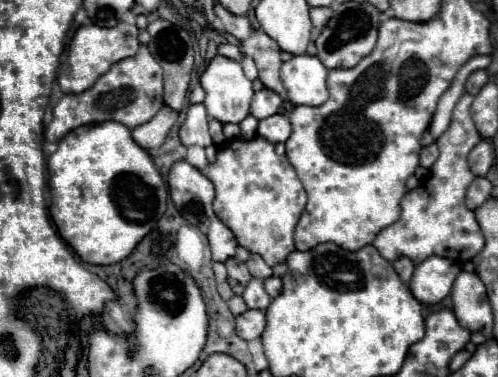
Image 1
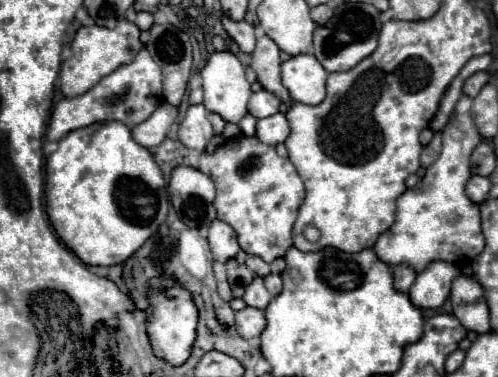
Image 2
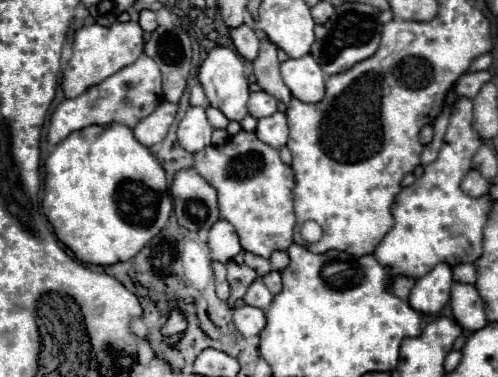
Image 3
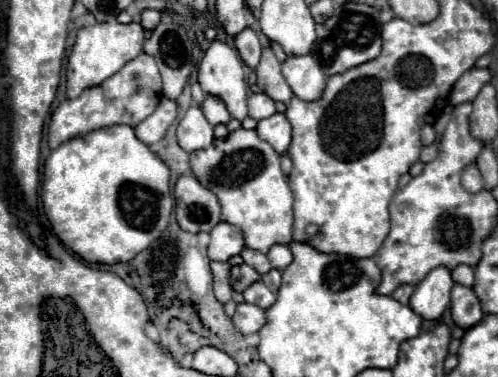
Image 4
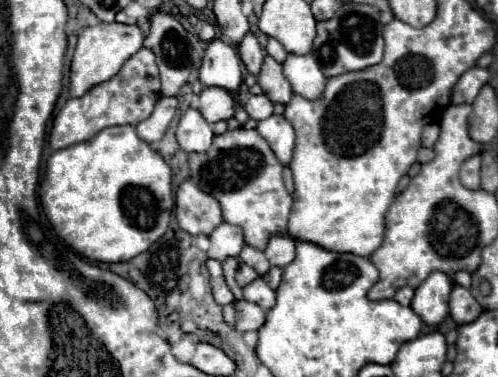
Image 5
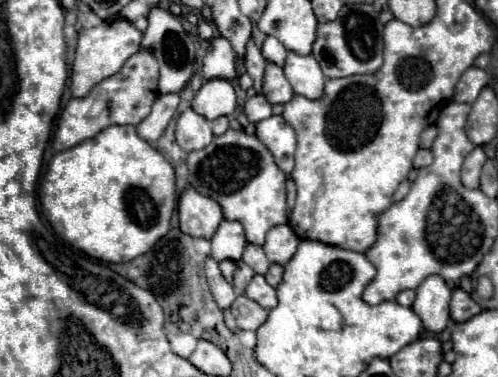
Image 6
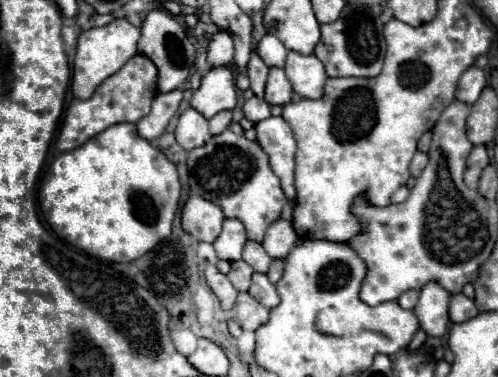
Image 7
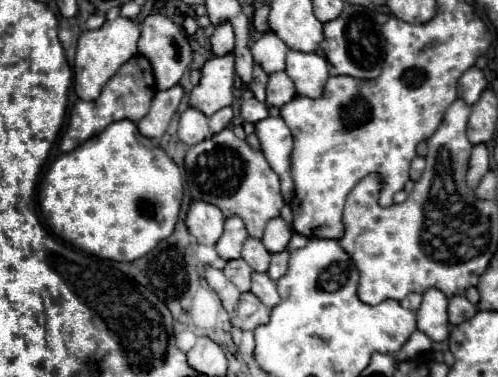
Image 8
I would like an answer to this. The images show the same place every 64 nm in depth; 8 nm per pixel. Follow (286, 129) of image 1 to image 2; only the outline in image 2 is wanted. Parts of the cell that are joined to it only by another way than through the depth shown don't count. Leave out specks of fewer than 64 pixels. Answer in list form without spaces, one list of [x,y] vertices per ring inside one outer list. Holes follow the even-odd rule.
[[[280,112],[272,114],[268,118],[262,118],[256,124],[256,138],[264,144],[270,144],[270,146],[278,146],[278,144],[286,142],[288,134],[290,134],[288,120]]]

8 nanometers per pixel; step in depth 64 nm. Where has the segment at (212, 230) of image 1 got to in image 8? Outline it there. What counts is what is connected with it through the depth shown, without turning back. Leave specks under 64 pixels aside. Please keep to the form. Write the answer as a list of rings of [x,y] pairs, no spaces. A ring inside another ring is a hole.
[[[232,216],[232,218],[226,218],[224,234],[216,242],[214,248],[216,248],[218,256],[224,260],[240,258],[240,250],[242,250],[242,244],[246,238],[248,238],[248,232],[244,228],[244,222],[238,216]]]

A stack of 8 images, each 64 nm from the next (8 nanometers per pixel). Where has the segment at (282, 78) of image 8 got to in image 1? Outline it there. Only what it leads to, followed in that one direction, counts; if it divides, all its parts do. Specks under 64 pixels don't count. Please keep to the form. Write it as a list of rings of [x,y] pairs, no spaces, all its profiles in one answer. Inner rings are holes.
[[[264,32],[258,34],[260,42],[258,42],[258,50],[254,52],[254,62],[256,62],[256,68],[258,68],[258,74],[260,74],[260,80],[266,88],[272,88],[282,100],[286,100],[286,88],[282,86],[282,80],[280,80],[280,48],[278,44],[266,36]]]

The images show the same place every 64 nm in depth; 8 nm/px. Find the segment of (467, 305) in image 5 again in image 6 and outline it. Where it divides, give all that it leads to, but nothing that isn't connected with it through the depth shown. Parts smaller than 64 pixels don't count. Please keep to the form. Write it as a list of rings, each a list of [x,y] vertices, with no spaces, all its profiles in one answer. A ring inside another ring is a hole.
[[[456,288],[452,290],[452,300],[450,300],[450,318],[454,322],[466,322],[472,316],[480,314],[482,308],[470,298],[470,294],[466,294],[464,290]]]

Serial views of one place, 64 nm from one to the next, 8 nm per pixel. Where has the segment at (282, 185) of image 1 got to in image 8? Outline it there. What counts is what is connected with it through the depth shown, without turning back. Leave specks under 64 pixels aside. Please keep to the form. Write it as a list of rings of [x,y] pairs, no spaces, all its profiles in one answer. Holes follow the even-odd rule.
[[[224,128],[222,132],[202,140],[196,146],[190,146],[184,158],[188,190],[194,200],[204,200],[216,204],[226,218],[240,216],[246,224],[246,230],[254,238],[262,238],[264,226],[270,218],[280,216],[284,198],[280,192],[280,178],[270,168],[262,152],[256,152],[248,142],[240,140],[232,130]]]

